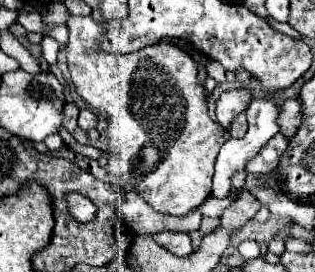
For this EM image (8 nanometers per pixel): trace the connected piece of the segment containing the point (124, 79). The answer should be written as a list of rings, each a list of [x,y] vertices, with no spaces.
[[[70,16],[66,26],[70,30],[70,40],[66,46],[68,68],[76,92],[92,108],[102,110],[110,116],[110,158],[106,164],[106,172],[122,176],[126,182],[130,182],[144,198],[144,202],[160,214],[186,216],[188,212],[196,210],[210,196],[214,160],[220,146],[224,144],[224,130],[208,116],[204,88],[196,82],[196,62],[184,50],[170,42],[158,42],[132,54],[102,52],[98,48],[98,38],[104,28],[96,20],[92,20],[92,16]]]

